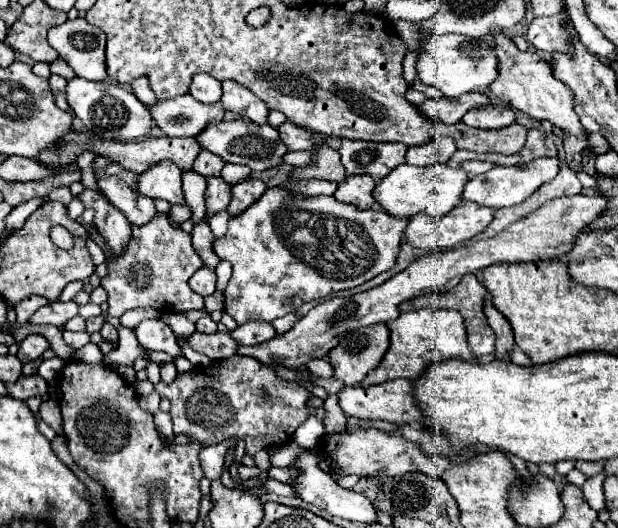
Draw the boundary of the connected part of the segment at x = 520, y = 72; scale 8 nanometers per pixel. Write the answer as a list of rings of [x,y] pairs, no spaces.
[[[496,35],[494,51],[500,59],[500,75],[490,85],[490,91],[498,99],[506,101],[510,107],[514,107],[538,121],[550,121],[552,125],[560,127],[562,131],[566,131],[574,137],[586,133],[580,123],[580,117],[574,111],[572,91],[552,75],[552,67],[542,57],[538,57],[536,53],[528,53],[528,51],[520,53],[516,49],[516,45],[504,35]]]

